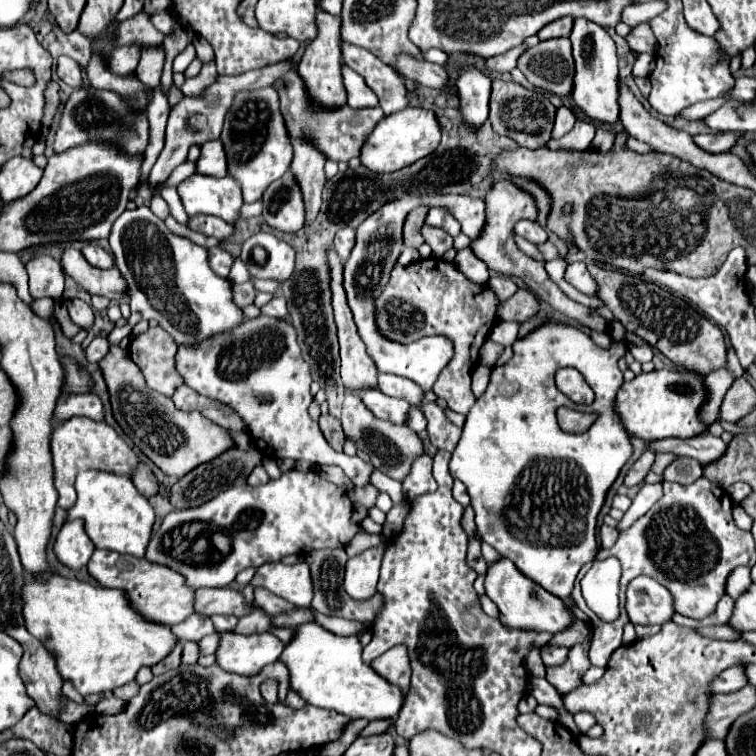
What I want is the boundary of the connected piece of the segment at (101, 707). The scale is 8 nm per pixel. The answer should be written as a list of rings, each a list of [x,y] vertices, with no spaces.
[[[107,695],[103,701],[99,701],[97,713],[115,715],[115,713],[121,713],[123,707],[125,707],[125,701],[123,701],[123,699],[117,699],[117,697],[113,697],[113,695]]]

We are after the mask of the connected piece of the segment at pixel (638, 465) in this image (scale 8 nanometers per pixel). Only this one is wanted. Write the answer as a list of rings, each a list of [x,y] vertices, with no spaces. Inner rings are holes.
[[[643,453],[631,467],[629,467],[629,471],[627,471],[627,475],[625,475],[625,485],[627,487],[633,487],[633,485],[637,485],[637,483],[641,483],[643,481],[643,477],[645,477],[645,473],[649,471],[649,467],[651,467],[651,463],[653,463],[653,453]]]

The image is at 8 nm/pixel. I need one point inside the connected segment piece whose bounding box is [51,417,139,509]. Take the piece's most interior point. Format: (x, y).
(77, 444)

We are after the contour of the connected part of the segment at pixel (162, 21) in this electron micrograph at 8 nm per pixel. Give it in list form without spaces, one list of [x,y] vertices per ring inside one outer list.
[[[167,13],[167,15],[151,15],[151,21],[153,21],[153,25],[159,29],[159,31],[163,31],[165,35],[167,33],[171,33],[171,15]]]

